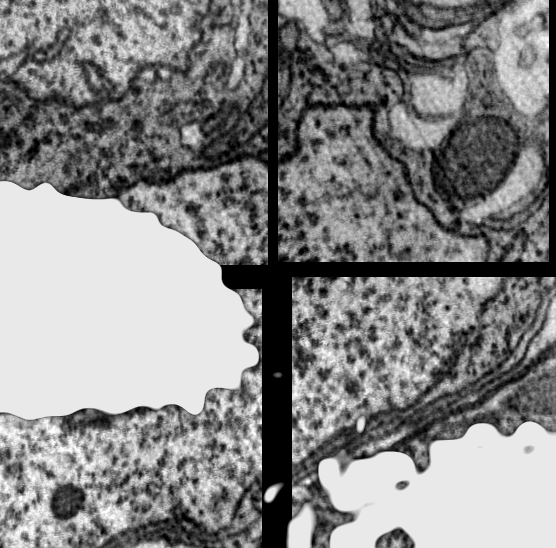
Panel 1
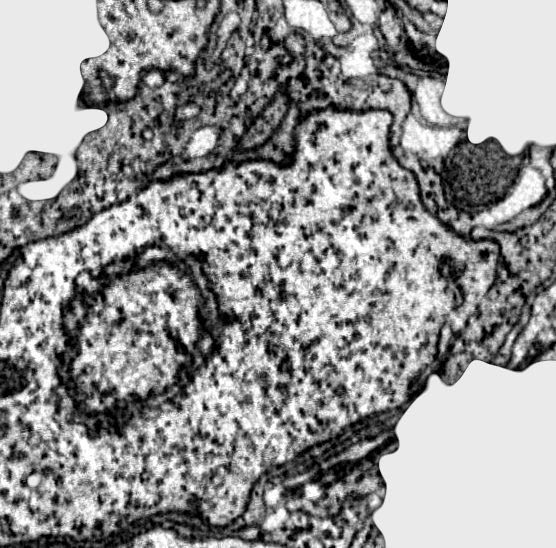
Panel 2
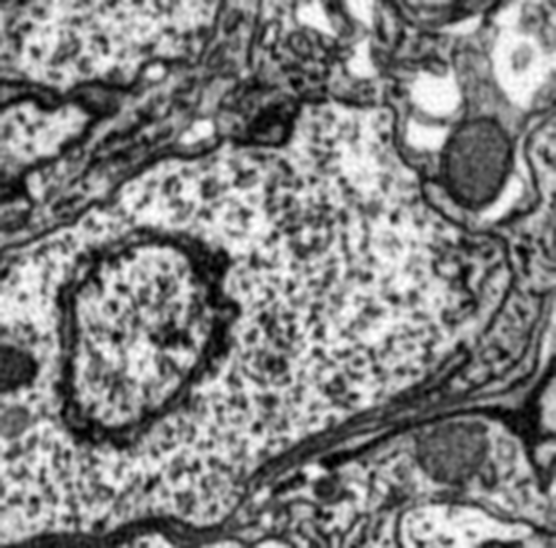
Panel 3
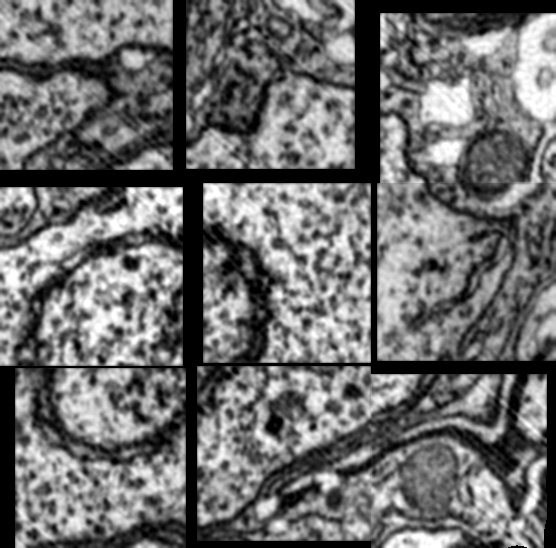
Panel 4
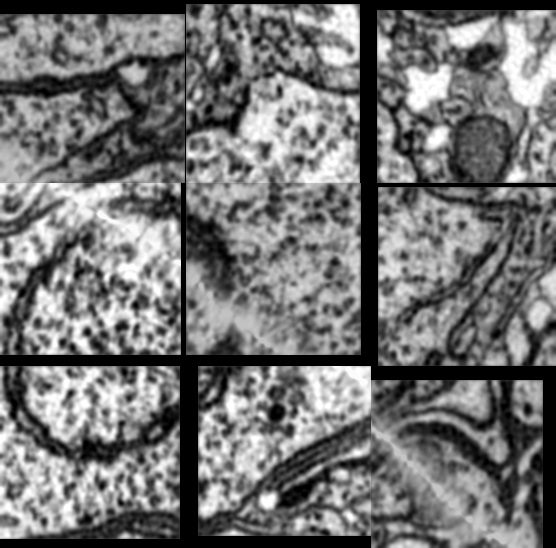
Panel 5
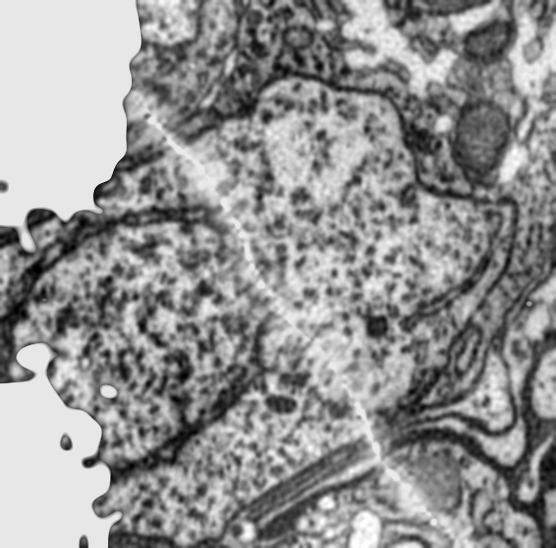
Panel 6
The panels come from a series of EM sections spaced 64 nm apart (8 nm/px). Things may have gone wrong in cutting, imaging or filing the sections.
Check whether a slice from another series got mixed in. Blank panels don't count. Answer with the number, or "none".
none

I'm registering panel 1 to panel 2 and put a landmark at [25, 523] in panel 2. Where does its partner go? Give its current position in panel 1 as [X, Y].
[9, 537]

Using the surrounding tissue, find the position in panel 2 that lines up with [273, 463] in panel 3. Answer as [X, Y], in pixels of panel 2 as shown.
[277, 472]

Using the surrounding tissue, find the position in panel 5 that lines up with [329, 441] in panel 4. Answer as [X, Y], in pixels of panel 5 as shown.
[336, 429]

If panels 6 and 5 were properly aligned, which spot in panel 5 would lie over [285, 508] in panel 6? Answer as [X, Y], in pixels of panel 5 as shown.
[300, 484]

